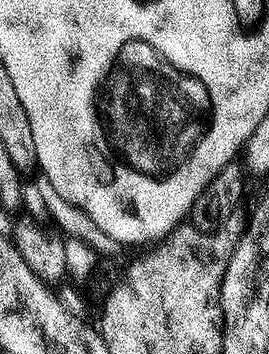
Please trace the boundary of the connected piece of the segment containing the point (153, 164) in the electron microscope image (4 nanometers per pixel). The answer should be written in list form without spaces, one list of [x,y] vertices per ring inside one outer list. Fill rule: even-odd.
[[[123,40],[119,52],[111,52],[99,80],[91,84],[91,116],[95,116],[95,148],[103,144],[103,160],[111,164],[111,172],[135,172],[143,180],[163,184],[163,180],[179,176],[191,164],[191,156],[199,152],[199,144],[207,140],[207,132],[215,124],[215,96],[203,76],[195,76],[191,68],[179,68],[163,48],[155,48],[155,40]]]

